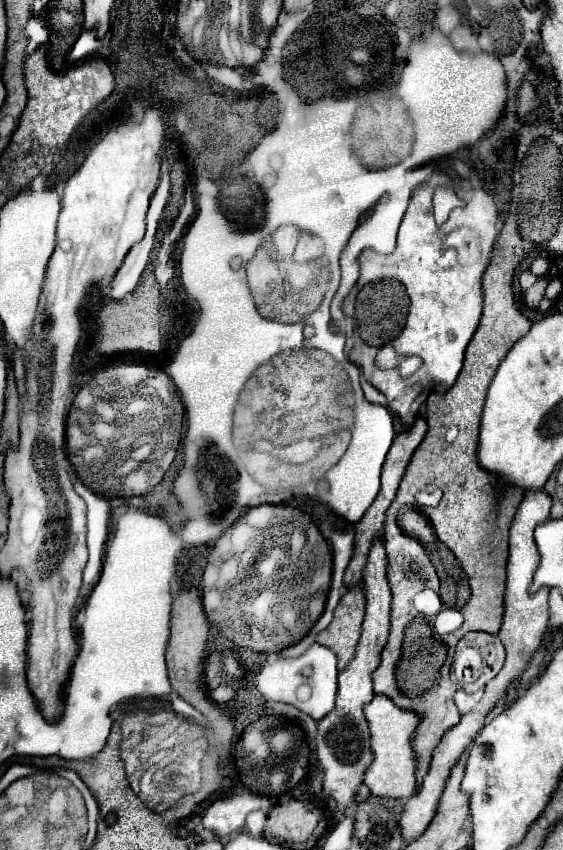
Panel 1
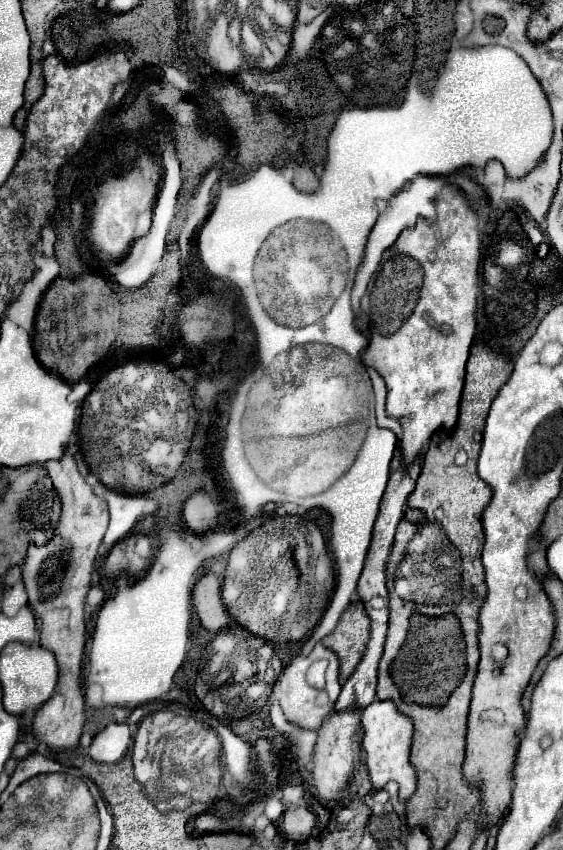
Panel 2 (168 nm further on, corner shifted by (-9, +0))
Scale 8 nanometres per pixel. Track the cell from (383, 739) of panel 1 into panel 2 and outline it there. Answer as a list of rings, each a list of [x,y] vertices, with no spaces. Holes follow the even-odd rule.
[[[374,700],[370,706],[362,710],[362,728],[364,728],[364,738],[362,738],[362,750],[366,754],[366,766],[370,772],[372,786],[376,790],[384,788],[386,782],[394,780],[398,782],[398,798],[400,802],[406,802],[416,790],[416,772],[410,766],[410,738],[412,738],[412,720],[396,710],[396,706],[390,700]]]

